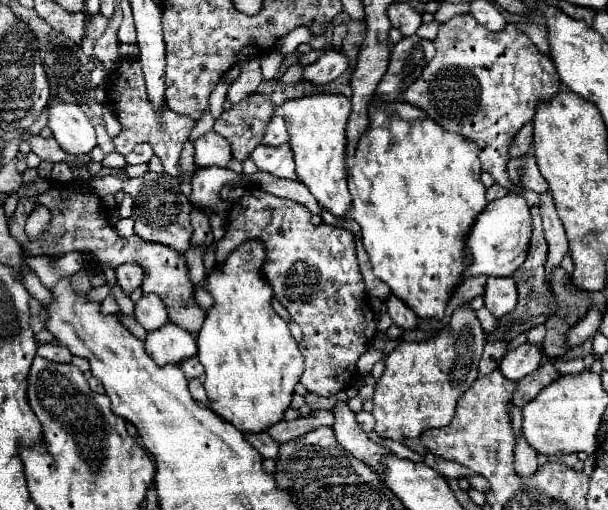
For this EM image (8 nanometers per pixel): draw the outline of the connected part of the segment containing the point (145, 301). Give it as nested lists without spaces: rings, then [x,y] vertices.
[[[155,293],[141,295],[141,299],[135,303],[135,317],[147,331],[155,331],[169,321],[165,303]]]

